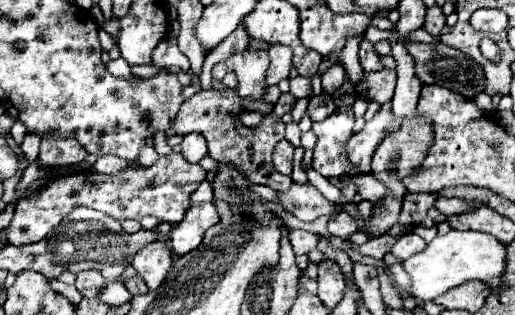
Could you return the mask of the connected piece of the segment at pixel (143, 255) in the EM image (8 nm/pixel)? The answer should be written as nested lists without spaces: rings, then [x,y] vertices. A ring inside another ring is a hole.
[[[157,240],[157,242],[147,244],[143,250],[139,250],[133,256],[131,266],[147,282],[149,290],[155,290],[163,282],[163,278],[167,276],[171,262],[173,262],[173,256],[171,256],[167,242]]]

